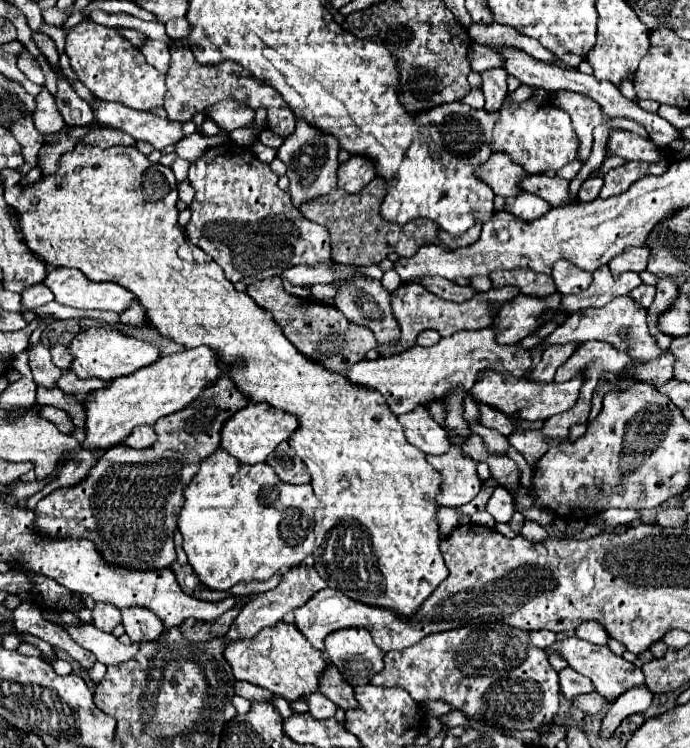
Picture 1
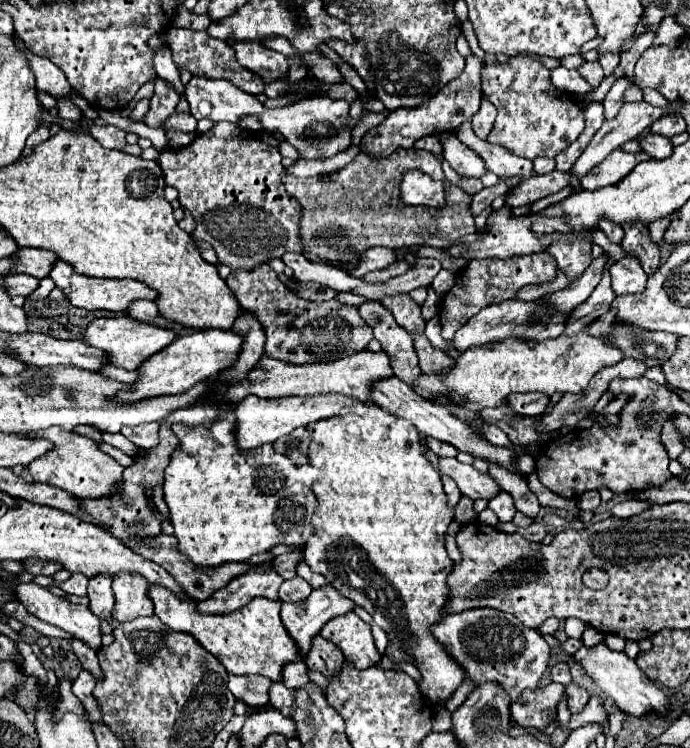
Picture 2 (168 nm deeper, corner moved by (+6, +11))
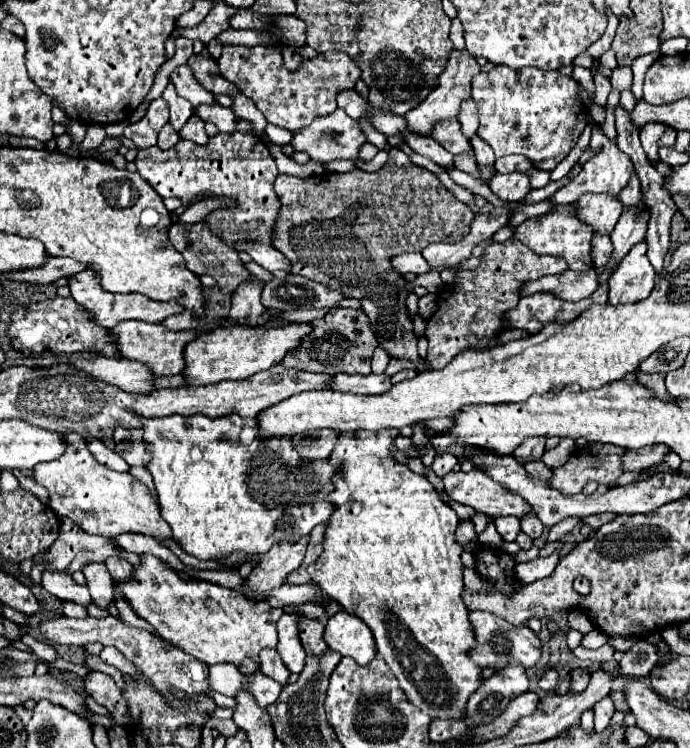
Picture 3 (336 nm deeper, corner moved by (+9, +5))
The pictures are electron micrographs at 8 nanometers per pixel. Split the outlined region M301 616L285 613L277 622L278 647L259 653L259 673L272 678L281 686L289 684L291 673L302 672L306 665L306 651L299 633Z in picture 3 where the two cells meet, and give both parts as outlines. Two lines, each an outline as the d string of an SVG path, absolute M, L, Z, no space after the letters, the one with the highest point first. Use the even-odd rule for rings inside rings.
M285 613L277 622L278 651L283 664L291 673L302 672L306 665L306 651L302 646L299 633L301 616Z
M263 649L259 653L259 673L272 678L281 686L289 684L291 672L283 664L276 649Z

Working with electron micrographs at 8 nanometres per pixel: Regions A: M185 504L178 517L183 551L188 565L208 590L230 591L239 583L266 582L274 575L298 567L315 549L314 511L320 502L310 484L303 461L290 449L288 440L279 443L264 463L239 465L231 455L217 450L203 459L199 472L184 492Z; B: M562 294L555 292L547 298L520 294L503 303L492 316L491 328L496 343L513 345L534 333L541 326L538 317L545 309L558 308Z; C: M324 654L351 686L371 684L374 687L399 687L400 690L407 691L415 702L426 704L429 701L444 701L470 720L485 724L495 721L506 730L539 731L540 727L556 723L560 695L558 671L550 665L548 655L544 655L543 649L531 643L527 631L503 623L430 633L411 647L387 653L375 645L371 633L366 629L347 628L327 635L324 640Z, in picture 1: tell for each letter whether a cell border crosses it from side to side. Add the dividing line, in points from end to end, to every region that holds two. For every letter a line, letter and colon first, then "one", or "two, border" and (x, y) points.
A: two, border (264, 463), (285, 482), (309, 484)
B: one
C: two, border (384, 653), (383, 667), (369, 681), (370, 683)

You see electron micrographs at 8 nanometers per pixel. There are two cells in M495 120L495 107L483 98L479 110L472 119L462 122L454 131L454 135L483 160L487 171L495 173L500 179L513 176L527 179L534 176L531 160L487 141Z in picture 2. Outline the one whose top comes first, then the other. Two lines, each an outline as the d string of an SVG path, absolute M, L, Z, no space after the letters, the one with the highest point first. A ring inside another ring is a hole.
M482 99L479 110L472 116L473 131L475 134L487 141L489 133L492 132L496 120L496 109L487 101Z
M472 119L462 122L454 135L483 160L487 171L495 173L500 179L513 176L527 179L535 175L531 160L479 138L473 131Z

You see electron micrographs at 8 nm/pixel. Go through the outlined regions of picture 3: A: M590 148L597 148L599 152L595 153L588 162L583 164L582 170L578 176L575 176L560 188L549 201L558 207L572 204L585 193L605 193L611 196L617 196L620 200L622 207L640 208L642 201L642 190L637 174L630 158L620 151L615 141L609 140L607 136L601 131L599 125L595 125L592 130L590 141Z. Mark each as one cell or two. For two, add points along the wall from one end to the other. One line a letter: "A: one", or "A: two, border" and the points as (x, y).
A: two, border (634, 172), (627, 184), (617, 196)

